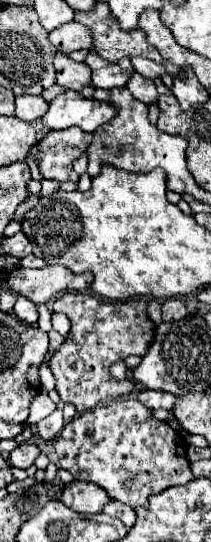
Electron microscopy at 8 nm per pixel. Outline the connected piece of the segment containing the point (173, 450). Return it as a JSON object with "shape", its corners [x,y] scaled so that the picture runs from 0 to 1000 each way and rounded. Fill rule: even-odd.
{"shape":[[[569,732],[313,780],[284,806],[256,814],[256,828],[275,862],[332,869],[351,884],[436,887],[483,899],[521,921],[664,935],[692,932],[711,913],[919,884],[863,810],[844,795],[730,773],[664,740]]]}

